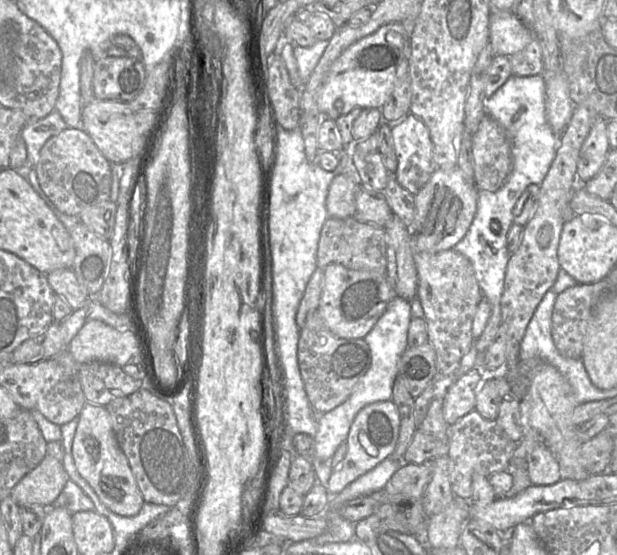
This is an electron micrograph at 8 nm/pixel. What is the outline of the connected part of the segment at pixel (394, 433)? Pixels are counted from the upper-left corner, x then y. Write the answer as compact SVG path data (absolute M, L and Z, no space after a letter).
M392 400L369 404L361 409L355 416L346 439L347 451L338 465L332 471L326 485L329 495L340 493L358 477L376 467L379 463L390 457L395 450L400 430L400 417Z

